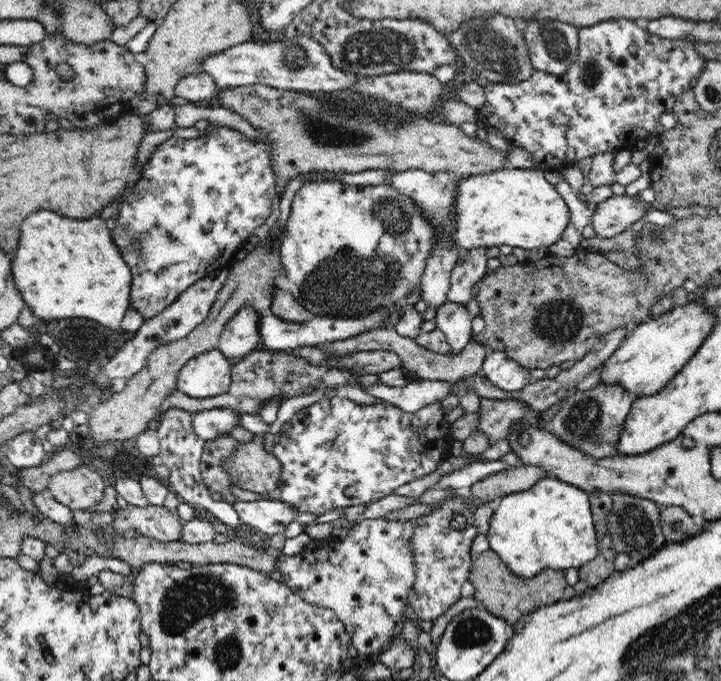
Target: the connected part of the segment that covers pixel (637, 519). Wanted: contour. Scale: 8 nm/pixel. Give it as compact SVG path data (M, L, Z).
M612 494L613 514L607 518L609 530L613 539L614 549L618 553L626 552L631 556L630 568L646 560L650 555L667 543L660 524L660 509L662 506L650 500L626 494Z

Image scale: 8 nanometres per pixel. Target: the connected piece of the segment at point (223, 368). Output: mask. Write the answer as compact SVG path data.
M217 348L190 359L178 372L177 389L194 398L208 398L229 390L232 365Z

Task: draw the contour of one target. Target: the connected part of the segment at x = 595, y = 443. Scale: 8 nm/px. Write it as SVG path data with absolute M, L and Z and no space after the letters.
M598 383L589 390L574 390L560 403L557 413L548 423L548 430L574 448L596 458L616 456L613 447L621 426L630 412L634 397L620 383Z

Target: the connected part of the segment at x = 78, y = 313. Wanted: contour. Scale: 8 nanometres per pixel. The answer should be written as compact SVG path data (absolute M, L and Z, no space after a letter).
M36 212L32 216L26 218L26 222L22 224L22 236L20 236L20 242L18 242L18 250L12 256L11 260L11 275L13 276L14 286L24 301L30 312L34 317L44 320L60 320L60 318L84 318L94 320L102 326L110 329L120 329L120 322L126 310L129 309L128 304L130 300L130 280L132 275L130 269L126 266L126 262L122 258L119 248L114 246L113 237L110 238L109 226L106 224L104 218L100 216L88 217L88 220L70 220L70 218L54 218L58 214L52 214L52 212Z

